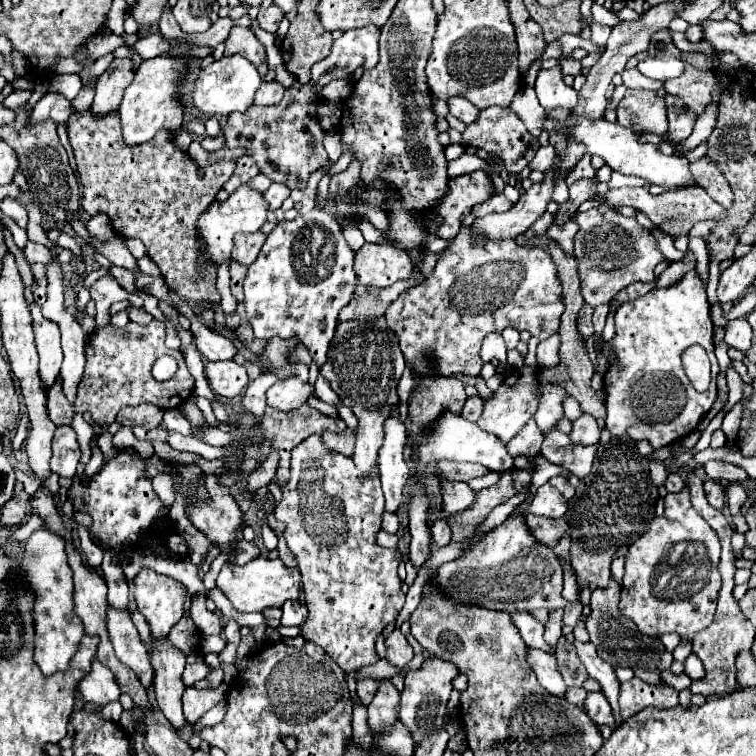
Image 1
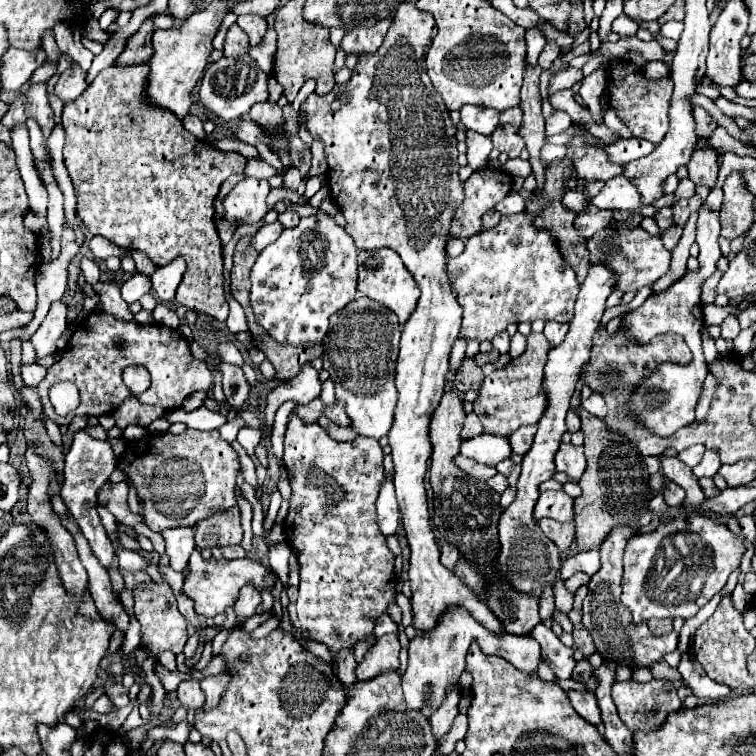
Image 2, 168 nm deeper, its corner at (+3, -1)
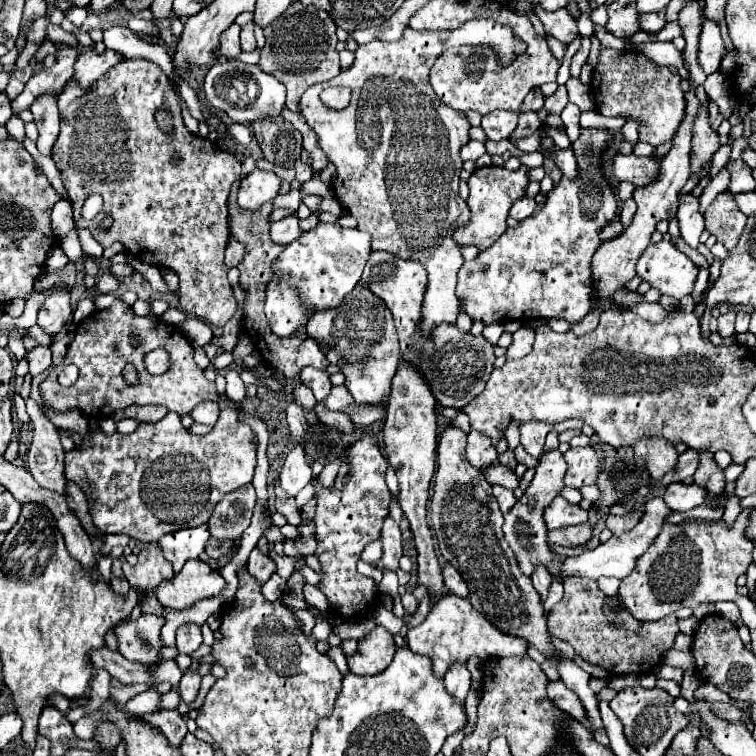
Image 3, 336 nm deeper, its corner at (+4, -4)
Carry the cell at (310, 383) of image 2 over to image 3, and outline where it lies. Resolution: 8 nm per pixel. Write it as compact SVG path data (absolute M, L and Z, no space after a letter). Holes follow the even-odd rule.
M304 367L300 373L300 381L310 385L310 389L316 395L316 401L324 401L330 395L330 373L322 371L322 369L314 369L314 367Z

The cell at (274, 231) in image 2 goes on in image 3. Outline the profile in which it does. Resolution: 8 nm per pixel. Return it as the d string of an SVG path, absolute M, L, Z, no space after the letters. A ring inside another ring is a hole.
M296 215L272 223L272 229L270 229L272 241L274 241L274 243L280 243L280 245L292 243L292 241L298 239L302 233L304 233L304 231L298 227L298 217L296 217Z

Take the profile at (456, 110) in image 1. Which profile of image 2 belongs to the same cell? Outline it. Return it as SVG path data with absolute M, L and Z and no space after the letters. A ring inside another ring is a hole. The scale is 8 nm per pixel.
M465 104L461 110L461 124L469 130L481 132L481 134L491 134L495 130L495 126L499 124L499 112L491 110L491 108L483 108L483 106L473 106L473 104Z

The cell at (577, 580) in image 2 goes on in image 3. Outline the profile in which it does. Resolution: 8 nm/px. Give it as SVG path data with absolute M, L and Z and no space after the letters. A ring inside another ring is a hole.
M601 577L598 581L598 586L601 591L604 591L608 597L614 597L618 593L618 587L620 587L620 581L612 577Z

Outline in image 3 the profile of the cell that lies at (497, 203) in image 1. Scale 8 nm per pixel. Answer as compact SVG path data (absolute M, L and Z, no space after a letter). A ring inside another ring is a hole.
M524 197L524 199L520 199L520 201L514 203L514 207L510 209L510 217L522 221L522 219L530 217L534 211L536 211L536 201L530 199L530 197Z

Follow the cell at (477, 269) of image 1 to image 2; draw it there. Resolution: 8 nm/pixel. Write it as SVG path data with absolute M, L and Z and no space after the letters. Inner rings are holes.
M523 214L503 216L495 228L469 236L463 254L449 258L445 264L445 272L457 294L459 306L463 308L463 324L459 338L463 338L465 342L493 340L493 336L505 332L511 322L515 324L535 322L535 320L569 322L573 316L575 298L579 294L575 272L563 262L555 240L545 230L533 228L533 220Z

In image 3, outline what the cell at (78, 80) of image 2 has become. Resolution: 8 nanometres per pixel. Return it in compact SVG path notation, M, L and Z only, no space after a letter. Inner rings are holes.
M88 49L76 61L74 79L80 83L82 89L86 89L96 79L100 79L110 67L118 65L120 61L124 61L124 57L120 53L116 53L116 51L112 51L112 49L106 49L104 53L98 53L94 49Z

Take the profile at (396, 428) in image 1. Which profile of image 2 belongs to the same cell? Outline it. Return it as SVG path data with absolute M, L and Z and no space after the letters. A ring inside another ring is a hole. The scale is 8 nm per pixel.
M385 476L379 488L379 498L377 498L377 514L379 514L379 528L385 536L395 534L399 526L399 504L395 498L395 486L393 478Z

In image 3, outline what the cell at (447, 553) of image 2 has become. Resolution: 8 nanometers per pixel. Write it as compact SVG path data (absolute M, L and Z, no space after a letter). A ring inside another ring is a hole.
M446 565L442 569L444 573L444 585L446 585L446 591L452 593L452 595L458 595L458 597L468 597L468 587L464 583L464 579L460 577L460 573L452 567L452 565Z

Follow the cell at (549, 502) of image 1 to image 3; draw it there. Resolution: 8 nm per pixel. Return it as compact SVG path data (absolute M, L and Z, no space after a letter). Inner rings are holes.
M554 497L544 511L544 521L548 529L562 529L570 525L580 525L588 521L588 511L578 505L568 503L564 497Z

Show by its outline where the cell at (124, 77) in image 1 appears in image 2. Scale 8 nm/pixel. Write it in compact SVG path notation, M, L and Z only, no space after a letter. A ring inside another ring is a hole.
M145 20L141 28L129 38L125 50L119 54L119 58L113 64L129 66L129 64L147 64L153 48L151 48L151 34L153 34L151 20Z

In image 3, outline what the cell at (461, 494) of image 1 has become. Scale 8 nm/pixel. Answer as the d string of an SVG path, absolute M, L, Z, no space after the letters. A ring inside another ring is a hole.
M448 425L438 441L438 473L432 489L432 529L438 549L464 577L470 589L468 601L476 611L486 615L502 633L526 639L544 653L546 659L554 661L552 651L556 647L548 635L544 605L538 591L532 587L530 577L520 571L518 559L514 559L510 545L504 539L502 523L504 517L492 497L490 483L466 459L466 433Z

